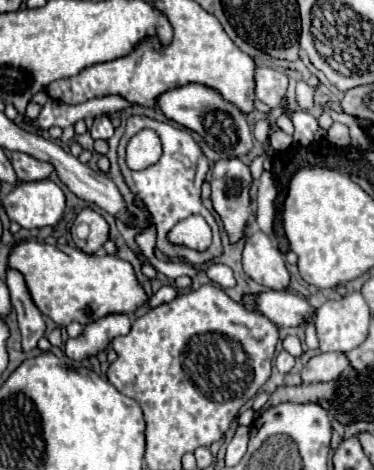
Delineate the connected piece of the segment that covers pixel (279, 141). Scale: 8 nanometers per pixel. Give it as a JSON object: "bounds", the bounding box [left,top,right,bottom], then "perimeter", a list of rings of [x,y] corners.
{"bounds":[270,126,292,150],"perimeter":[[[276,126],[276,132],[270,132],[270,146],[274,150],[286,150],[288,146],[292,146],[292,136],[288,136]]]}

